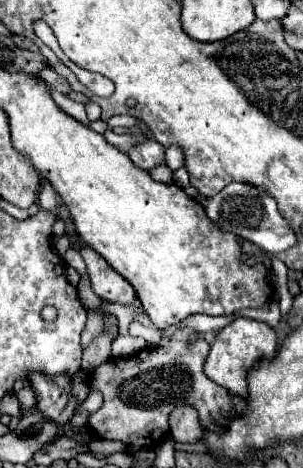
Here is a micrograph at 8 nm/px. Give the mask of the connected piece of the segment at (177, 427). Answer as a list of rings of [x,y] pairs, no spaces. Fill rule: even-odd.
[[[187,405],[173,409],[169,425],[171,425],[171,437],[179,443],[197,443],[203,439],[203,427],[199,425],[199,417],[195,415],[195,409]]]

